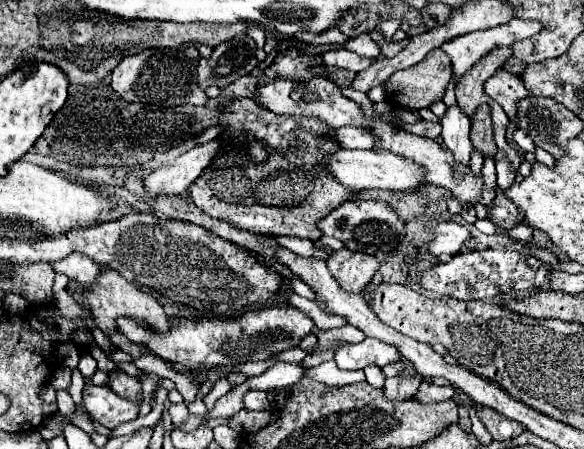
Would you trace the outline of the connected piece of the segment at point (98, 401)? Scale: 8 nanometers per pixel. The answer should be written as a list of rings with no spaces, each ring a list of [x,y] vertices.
[[[86,385],[82,401],[90,417],[108,429],[116,429],[118,425],[136,419],[140,411],[138,403],[118,397],[108,385]]]

